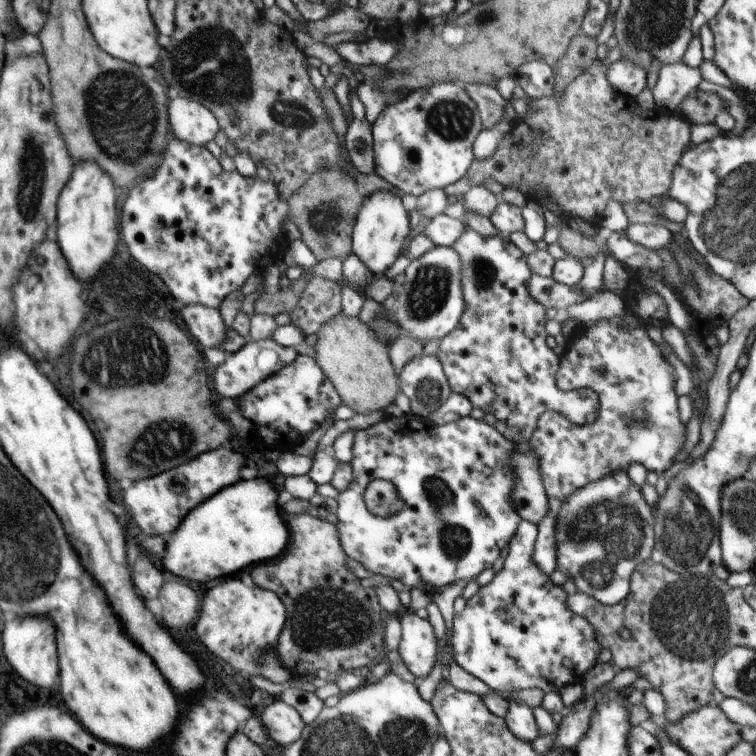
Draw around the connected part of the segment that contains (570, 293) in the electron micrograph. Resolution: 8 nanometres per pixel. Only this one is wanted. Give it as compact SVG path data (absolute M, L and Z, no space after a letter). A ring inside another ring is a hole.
M532 273L528 282L528 292L545 309L556 308L560 313L578 302L584 302L589 296L576 286L566 286L554 278Z

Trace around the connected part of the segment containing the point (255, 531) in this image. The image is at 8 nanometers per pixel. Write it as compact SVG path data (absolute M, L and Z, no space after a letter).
M258 477L252 480L239 480L236 484L223 488L212 498L207 498L198 508L188 512L188 516L176 528L176 532L168 538L166 554L162 560L164 570L188 582L208 582L218 580L222 576L230 576L254 562L279 557L285 552L290 540L290 530L279 497L279 492L271 482L264 477Z

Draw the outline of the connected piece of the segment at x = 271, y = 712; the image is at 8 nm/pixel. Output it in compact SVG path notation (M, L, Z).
M275 698L272 704L259 708L258 712L260 722L268 730L268 736L280 746L287 747L298 740L306 725L296 708L282 699Z

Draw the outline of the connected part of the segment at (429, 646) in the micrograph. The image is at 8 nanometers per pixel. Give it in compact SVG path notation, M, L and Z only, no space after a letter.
M402 611L396 617L402 625L398 654L404 666L421 681L429 676L437 663L440 639L436 638L434 628L428 619L422 619L414 612Z

